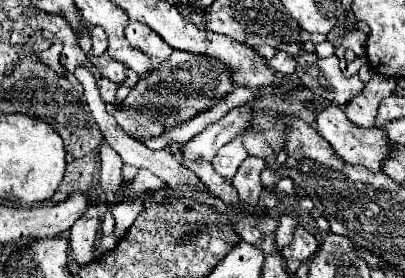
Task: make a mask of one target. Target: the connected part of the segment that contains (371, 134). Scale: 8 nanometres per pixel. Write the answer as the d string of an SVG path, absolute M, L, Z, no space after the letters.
M328 102L322 104L320 114L316 116L316 130L334 148L334 152L342 156L342 160L346 160L350 164L362 164L374 172L380 172L380 162L386 158L386 150L388 150L384 130L378 130L378 128L362 130L362 126L354 126L346 118L346 114L340 106L330 106Z

